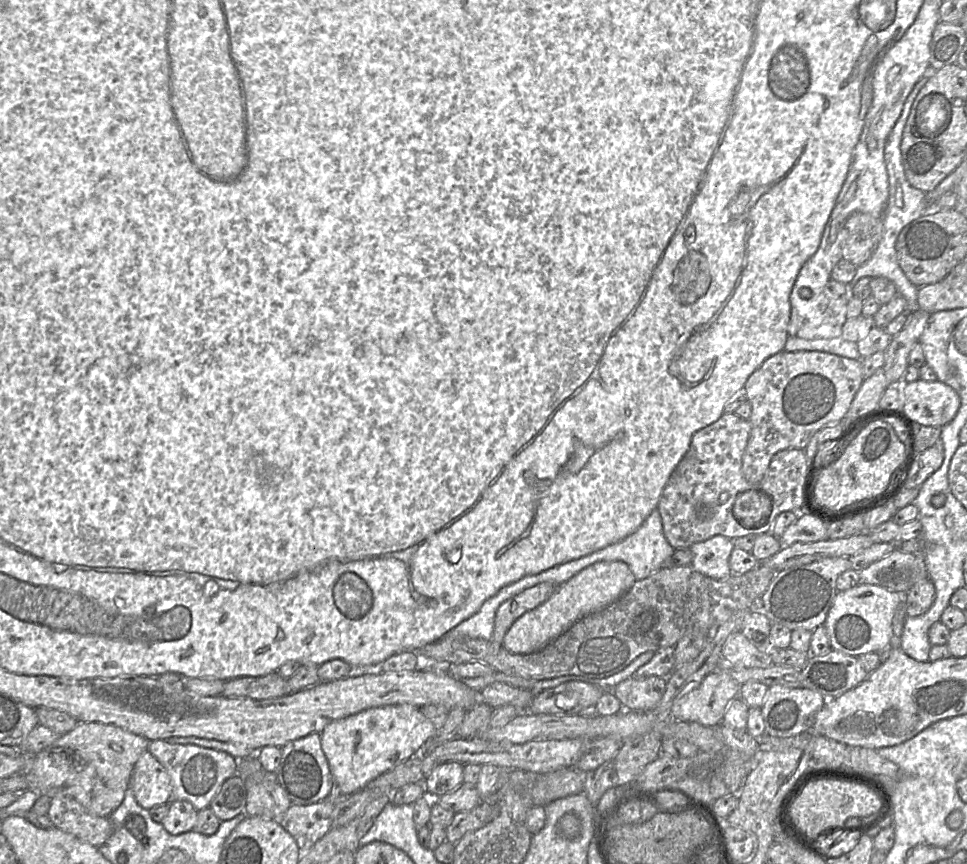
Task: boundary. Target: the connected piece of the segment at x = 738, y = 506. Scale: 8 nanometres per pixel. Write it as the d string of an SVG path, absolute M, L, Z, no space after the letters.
M748 490L739 494L733 506L734 518L746 529L764 526L771 512L771 498L757 490Z

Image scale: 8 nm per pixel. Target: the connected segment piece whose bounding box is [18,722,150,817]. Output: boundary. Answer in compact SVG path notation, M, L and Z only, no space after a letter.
M79 722L76 727L74 727L68 733L60 736L50 747L40 751L32 758L32 764L25 771L18 773L23 774L28 781L28 788L32 791L37 792L38 794L47 794L51 797L54 794L63 794L74 798L81 805L83 805L91 814L100 816L100 817L109 817L112 812L114 812L122 803L125 797L125 792L130 784L130 778L132 774L132 770L139 759L140 755L148 750L148 745L150 741L145 737L140 735L136 735L131 733L125 729L120 727L111 725L111 724L103 724L99 722Z

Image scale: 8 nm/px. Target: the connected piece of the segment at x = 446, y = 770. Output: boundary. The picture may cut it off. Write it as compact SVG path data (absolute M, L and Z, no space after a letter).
M459 762L440 763L422 783L425 794L429 797L440 797L454 791L463 783L464 765Z

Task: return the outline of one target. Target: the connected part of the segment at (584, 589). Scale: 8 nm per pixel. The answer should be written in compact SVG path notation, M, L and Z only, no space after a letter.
M623 561L594 563L559 585L541 605L520 616L505 634L502 646L516 654L537 652L559 637L579 619L614 603L636 581L633 572Z

